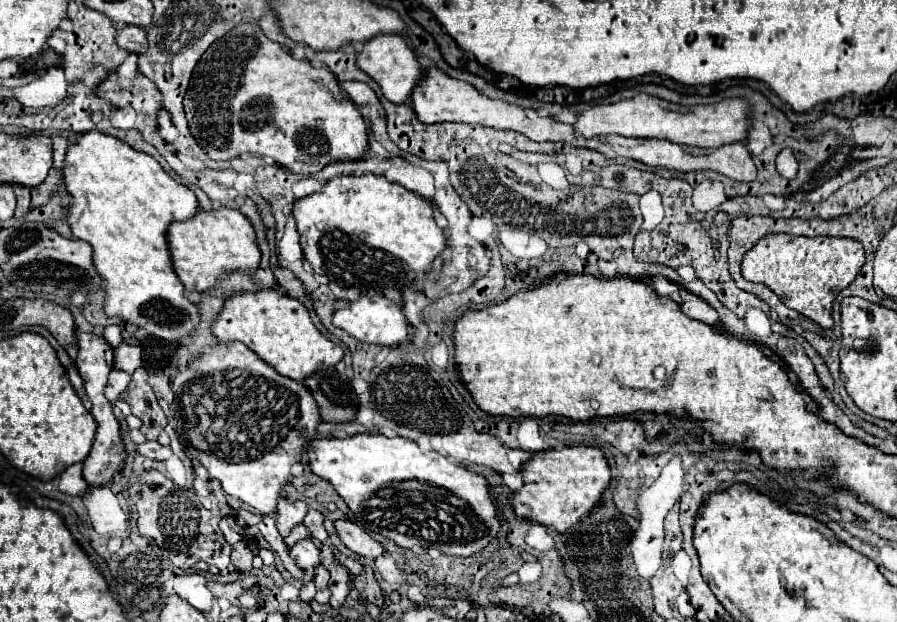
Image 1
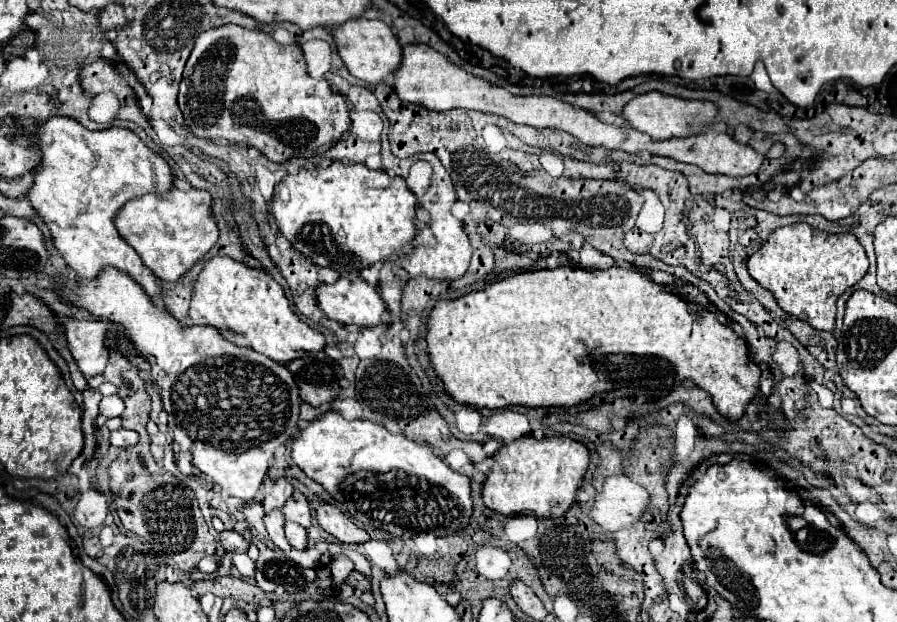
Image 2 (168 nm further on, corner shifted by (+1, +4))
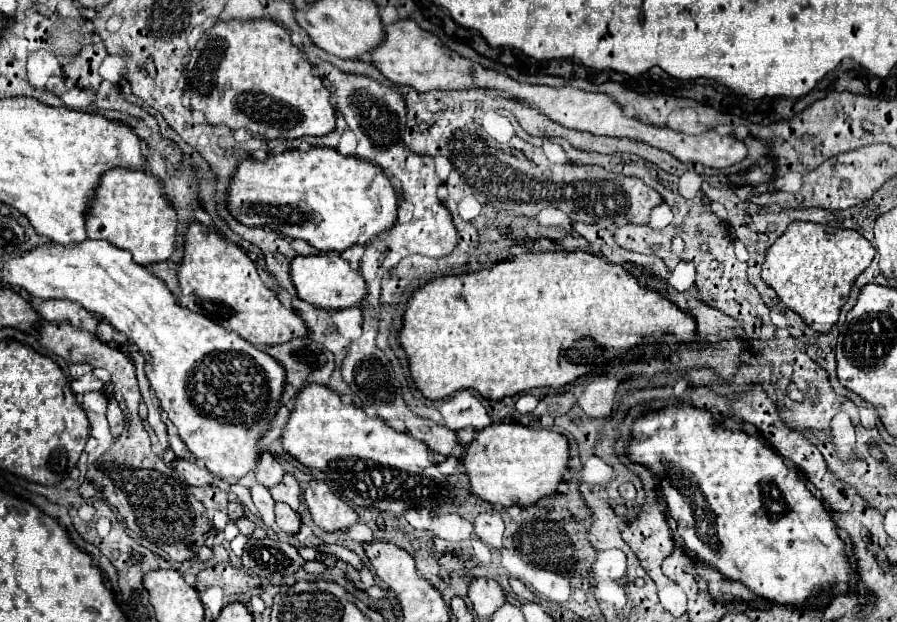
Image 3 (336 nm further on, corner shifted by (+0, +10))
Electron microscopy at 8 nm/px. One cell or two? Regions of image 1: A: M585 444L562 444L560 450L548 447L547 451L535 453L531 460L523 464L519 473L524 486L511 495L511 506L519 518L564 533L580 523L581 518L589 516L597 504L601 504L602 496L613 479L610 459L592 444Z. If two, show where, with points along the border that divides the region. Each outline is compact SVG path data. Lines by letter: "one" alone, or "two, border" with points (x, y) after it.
A: one

